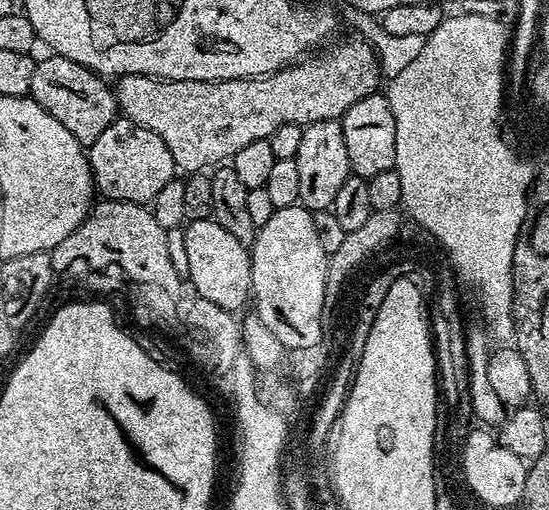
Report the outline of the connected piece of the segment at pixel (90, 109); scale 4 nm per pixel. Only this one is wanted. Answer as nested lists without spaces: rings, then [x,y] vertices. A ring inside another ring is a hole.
[[[53,53],[47,56],[47,59],[39,58],[35,62],[29,98],[37,101],[40,109],[56,117],[56,121],[60,121],[60,125],[64,125],[64,129],[68,129],[68,133],[72,133],[72,137],[76,137],[76,141],[88,149],[96,137],[100,137],[100,133],[104,133],[104,129],[108,129],[108,125],[119,118],[114,87],[106,84],[109,82],[98,72],[90,71],[68,57]]]

